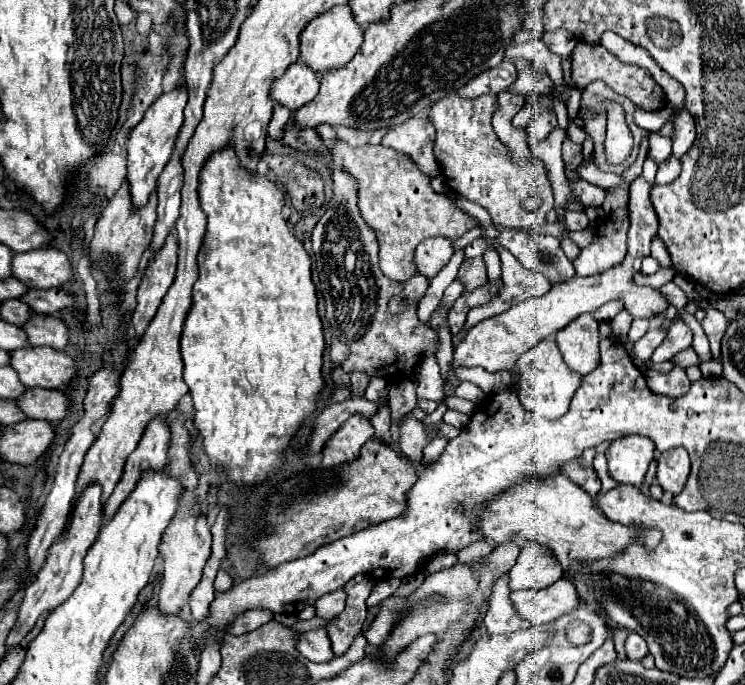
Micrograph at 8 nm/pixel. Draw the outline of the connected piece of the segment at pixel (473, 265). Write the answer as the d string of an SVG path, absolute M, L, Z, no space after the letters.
M483 258L465 260L461 264L461 270L459 270L457 278L467 286L467 290L479 288L481 284L485 284L487 282L487 266L485 266Z

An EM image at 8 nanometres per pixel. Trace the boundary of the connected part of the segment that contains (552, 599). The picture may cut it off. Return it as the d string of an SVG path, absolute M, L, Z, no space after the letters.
M565 578L543 590L511 592L509 598L517 614L535 626L569 614L579 604L573 584L569 584Z

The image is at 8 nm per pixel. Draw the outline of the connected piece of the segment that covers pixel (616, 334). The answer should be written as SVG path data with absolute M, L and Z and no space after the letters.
M623 310L623 312L619 312L611 322L609 322L609 326L611 326L611 336L613 338L627 338L627 334L629 334L629 328L631 328L631 320L633 320L633 316L627 312L627 310Z

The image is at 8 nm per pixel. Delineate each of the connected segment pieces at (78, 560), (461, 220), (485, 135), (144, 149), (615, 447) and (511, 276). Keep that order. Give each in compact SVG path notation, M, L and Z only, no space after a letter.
M93 484L89 486L81 498L77 500L75 508L73 508L73 518L71 518L71 524L67 528L67 536L59 538L57 544L53 544L53 548L49 548L49 556L41 568L41 572L35 576L35 580L29 584L27 592L25 592L25 598L21 602L21 608L19 608L19 616L17 616L17 622L13 626L13 630L9 632L7 636L7 642L5 642L5 648L7 652L11 652L19 642L21 638L35 626L35 622L39 620L41 614L45 612L53 612L57 606L61 606L71 594L73 590L77 588L77 582L81 580L81 572L83 572L83 558L89 550L89 546L95 542L97 538L97 532L103 524L103 506L101 506L101 488L99 484Z
M341 125L332 128L344 141L333 146L333 156L349 174L357 176L361 184L361 216L377 232L381 248L379 262L387 278L395 282L407 282L417 274L413 252L425 238L445 236L449 240L457 240L479 224L477 218L463 212L453 198L435 192L431 188L429 176L421 174L419 166L409 156L381 144L369 146L370 133Z
M449 94L443 100L439 100L429 110L429 118L433 120L433 126L437 130L437 160L441 160L447 184L467 200L485 206L495 224L509 228L543 224L547 212L554 207L551 184L547 180L545 168L539 160L523 168L517 168L509 160L509 148L499 142L491 126L495 106L495 96L461 100L461 96L457 94Z
M175 88L171 92L161 94L145 112L143 120L133 128L131 140L127 146L127 180L131 186L133 204L137 208L143 208L149 200L151 190L157 186L157 176L163 172L165 164L169 162L175 140L179 136L179 130L183 126L183 108L187 104L187 88Z
M623 436L611 442L605 456L609 476L617 484L631 484L639 488L649 462L655 456L655 448L651 440L645 440L645 436Z
M495 248L499 252L501 258L501 270L503 270L503 294L493 300L493 304L485 304L479 308L471 308L469 316L467 316L467 324L465 328L453 338L455 344L459 344L467 332L467 328L471 324L475 324L477 320L485 320L485 316L495 316L497 312L505 312L511 306L515 306L517 302L523 302L527 298L537 298L549 292L551 284L545 280L545 276L529 272L527 268L521 268L521 264L517 264L517 260L511 256L509 250L505 248Z

